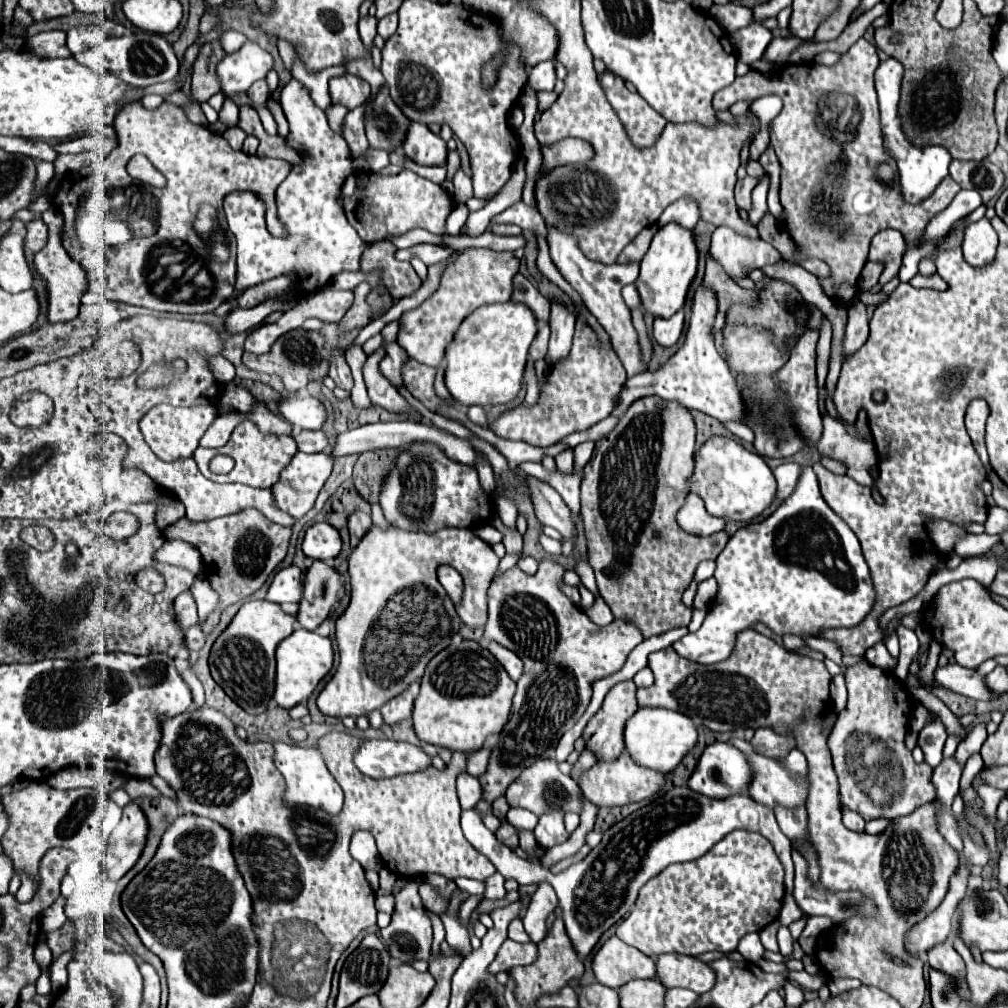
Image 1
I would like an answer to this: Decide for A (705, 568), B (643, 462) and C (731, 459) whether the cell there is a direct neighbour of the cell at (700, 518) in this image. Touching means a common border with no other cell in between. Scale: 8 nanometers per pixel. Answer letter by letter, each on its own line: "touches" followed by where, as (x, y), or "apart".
A: apart
B: touches (691, 532)
C: touches (705, 508)

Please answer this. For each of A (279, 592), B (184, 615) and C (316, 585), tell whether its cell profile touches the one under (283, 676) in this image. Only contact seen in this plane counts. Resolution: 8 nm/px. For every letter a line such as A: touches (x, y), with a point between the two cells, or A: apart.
A: apart
B: apart
C: touches (305, 628)

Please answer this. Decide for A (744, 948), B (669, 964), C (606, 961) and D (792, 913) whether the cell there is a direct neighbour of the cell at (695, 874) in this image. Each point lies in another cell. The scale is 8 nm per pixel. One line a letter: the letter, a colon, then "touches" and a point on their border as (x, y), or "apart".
A: touches (745, 935)
B: touches (676, 953)
C: touches (634, 947)
D: touches (781, 907)

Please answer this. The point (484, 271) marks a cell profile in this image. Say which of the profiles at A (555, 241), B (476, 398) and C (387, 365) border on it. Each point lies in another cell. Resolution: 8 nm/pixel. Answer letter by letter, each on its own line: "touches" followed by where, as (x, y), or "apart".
A: apart
B: touches (464, 318)
C: touches (402, 348)

